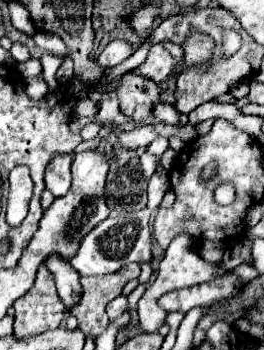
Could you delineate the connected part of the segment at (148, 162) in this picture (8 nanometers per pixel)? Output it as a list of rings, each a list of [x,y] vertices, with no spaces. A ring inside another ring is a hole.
[[[142,154],[142,156],[140,156],[140,166],[142,166],[142,176],[144,176],[146,180],[150,180],[150,178],[154,176],[154,172],[156,172],[156,160],[154,160],[154,156]]]

